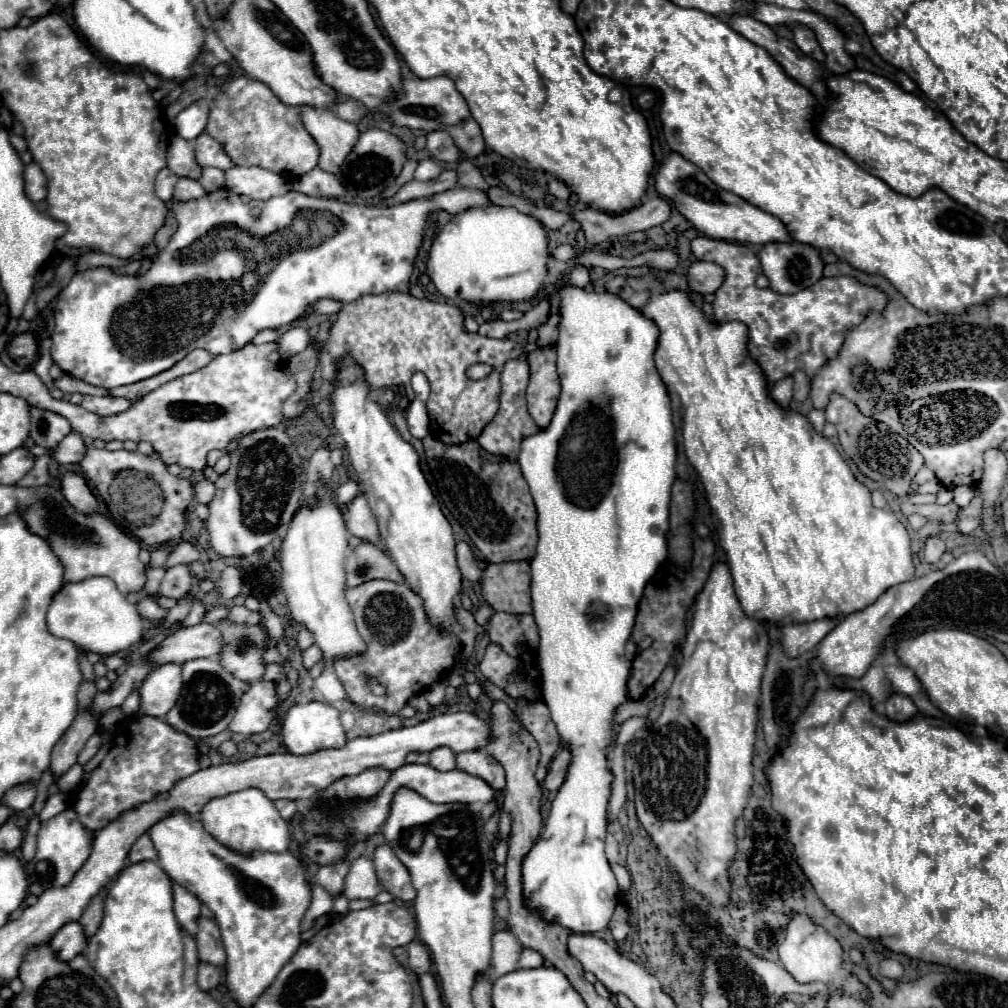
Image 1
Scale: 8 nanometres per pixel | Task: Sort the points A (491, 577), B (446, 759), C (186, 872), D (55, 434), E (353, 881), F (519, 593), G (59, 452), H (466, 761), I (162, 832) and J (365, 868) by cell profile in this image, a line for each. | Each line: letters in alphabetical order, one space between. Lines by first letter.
A F
B
C I
D
E J
G
H

